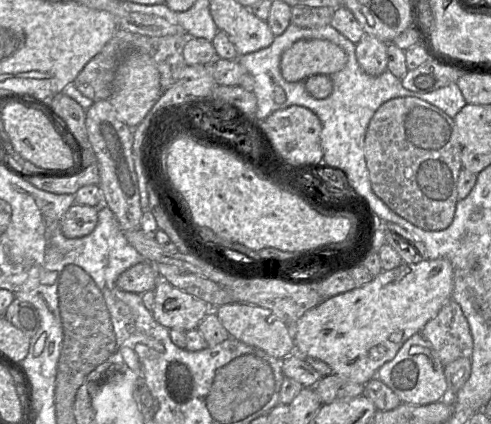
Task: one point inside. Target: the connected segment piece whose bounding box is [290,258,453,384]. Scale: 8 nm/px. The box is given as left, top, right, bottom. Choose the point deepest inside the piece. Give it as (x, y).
(356, 332)

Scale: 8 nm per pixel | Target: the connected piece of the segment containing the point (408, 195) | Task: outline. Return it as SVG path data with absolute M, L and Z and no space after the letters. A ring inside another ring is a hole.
M398 97L382 104L370 120L364 139L373 192L400 217L428 231L444 230L453 221L461 152L453 118L416 97Z

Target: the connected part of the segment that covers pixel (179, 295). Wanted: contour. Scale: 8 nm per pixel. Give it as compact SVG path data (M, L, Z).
M160 280L155 291L152 316L168 329L189 331L196 329L211 311L210 305L164 280Z

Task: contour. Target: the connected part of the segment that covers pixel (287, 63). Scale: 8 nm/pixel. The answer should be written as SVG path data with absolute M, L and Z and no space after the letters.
M298 40L285 50L280 60L280 71L288 82L298 82L316 75L331 75L347 63L346 52L328 40Z

